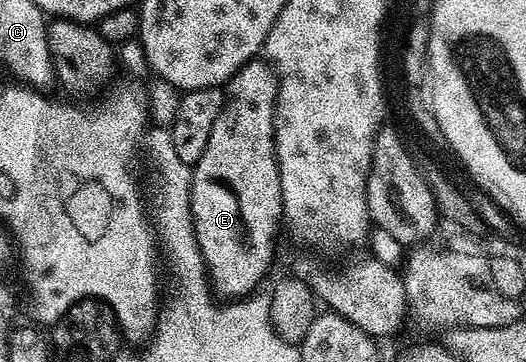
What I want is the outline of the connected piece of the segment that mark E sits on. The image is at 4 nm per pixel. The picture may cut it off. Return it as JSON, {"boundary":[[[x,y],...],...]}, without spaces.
{"boundary":[[[255,59],[232,75],[224,92],[226,98],[220,115],[216,115],[208,147],[204,147],[204,155],[200,155],[190,174],[190,214],[211,290],[222,299],[241,299],[255,292],[265,279],[274,261],[278,221],[280,225],[283,220],[280,171],[274,150],[274,102],[278,99],[278,78],[265,60]]]}

